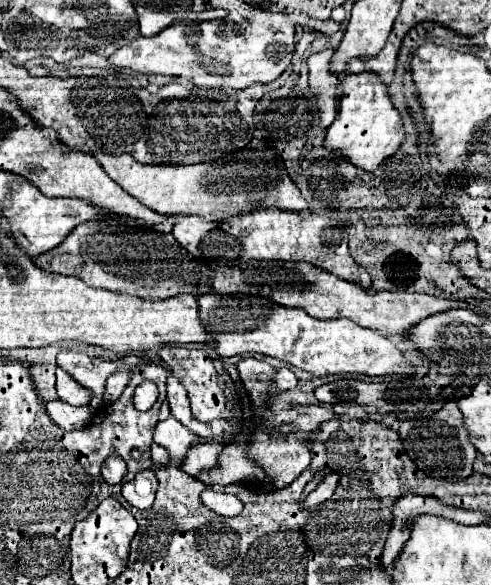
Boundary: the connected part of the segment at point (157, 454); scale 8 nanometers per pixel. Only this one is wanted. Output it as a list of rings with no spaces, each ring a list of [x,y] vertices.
[[[156,443],[150,445],[150,457],[152,457],[156,469],[160,469],[160,467],[168,467],[168,465],[170,465],[170,453],[168,453],[164,447],[156,445]]]

